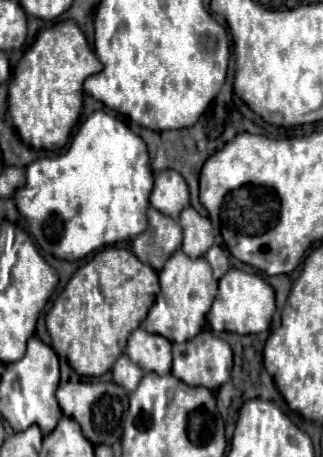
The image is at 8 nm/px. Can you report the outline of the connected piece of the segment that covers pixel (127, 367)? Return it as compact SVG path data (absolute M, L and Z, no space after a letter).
M122 353L114 363L112 375L114 375L116 385L124 387L126 391L134 391L142 379L142 369L136 367L136 363L132 363L126 353Z

